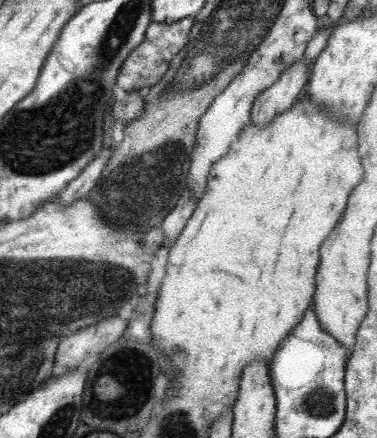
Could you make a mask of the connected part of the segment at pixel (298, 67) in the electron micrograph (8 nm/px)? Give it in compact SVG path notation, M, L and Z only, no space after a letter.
M305 57L297 58L292 66L283 70L277 80L253 98L249 119L255 126L265 126L279 112L289 110L289 106L302 96L310 77L310 67L304 64Z

